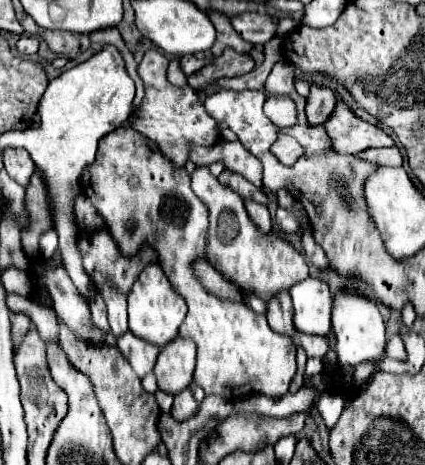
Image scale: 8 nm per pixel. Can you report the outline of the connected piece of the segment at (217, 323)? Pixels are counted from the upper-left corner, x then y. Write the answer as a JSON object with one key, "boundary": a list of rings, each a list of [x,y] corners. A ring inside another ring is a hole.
{"boundary":[[[120,126],[120,128],[116,128],[114,132],[110,132],[110,136],[104,136],[104,138],[102,138],[102,144],[98,146],[96,160],[94,160],[94,164],[90,164],[88,172],[90,172],[90,178],[88,178],[88,184],[84,186],[84,194],[92,200],[92,204],[96,206],[96,210],[102,214],[102,218],[104,218],[108,230],[110,230],[110,236],[118,242],[118,246],[122,248],[122,252],[130,252],[130,254],[132,254],[132,252],[136,252],[144,242],[148,242],[152,248],[158,250],[158,254],[160,254],[160,264],[162,264],[162,268],[164,268],[168,280],[172,282],[174,290],[186,300],[186,304],[188,304],[188,316],[186,316],[186,320],[184,320],[182,326],[180,326],[180,336],[194,340],[194,342],[196,342],[196,348],[198,348],[194,382],[196,382],[200,388],[204,388],[206,394],[216,394],[216,396],[222,396],[222,398],[226,398],[226,400],[230,400],[230,398],[240,398],[240,396],[250,394],[250,392],[260,392],[260,394],[266,394],[266,396],[272,396],[272,398],[278,398],[278,396],[286,394],[286,392],[288,392],[288,384],[290,384],[290,380],[292,380],[294,374],[296,374],[296,346],[294,346],[294,342],[292,342],[288,336],[276,334],[276,332],[268,326],[266,316],[256,314],[256,312],[250,310],[246,304],[220,300],[220,298],[208,294],[208,292],[202,288],[202,284],[196,280],[196,276],[192,274],[192,270],[190,270],[190,264],[192,264],[198,256],[204,256],[204,240],[206,240],[206,228],[208,228],[208,210],[206,210],[206,206],[198,200],[198,196],[194,196],[194,192],[192,192],[192,188],[190,188],[190,176],[186,174],[186,170],[176,170],[176,168],[170,164],[170,160],[166,160],[166,158],[162,156],[162,152],[156,148],[156,144],[150,142],[146,136],[142,136],[140,132],[136,132],[136,130],[132,130],[132,128]]]}

